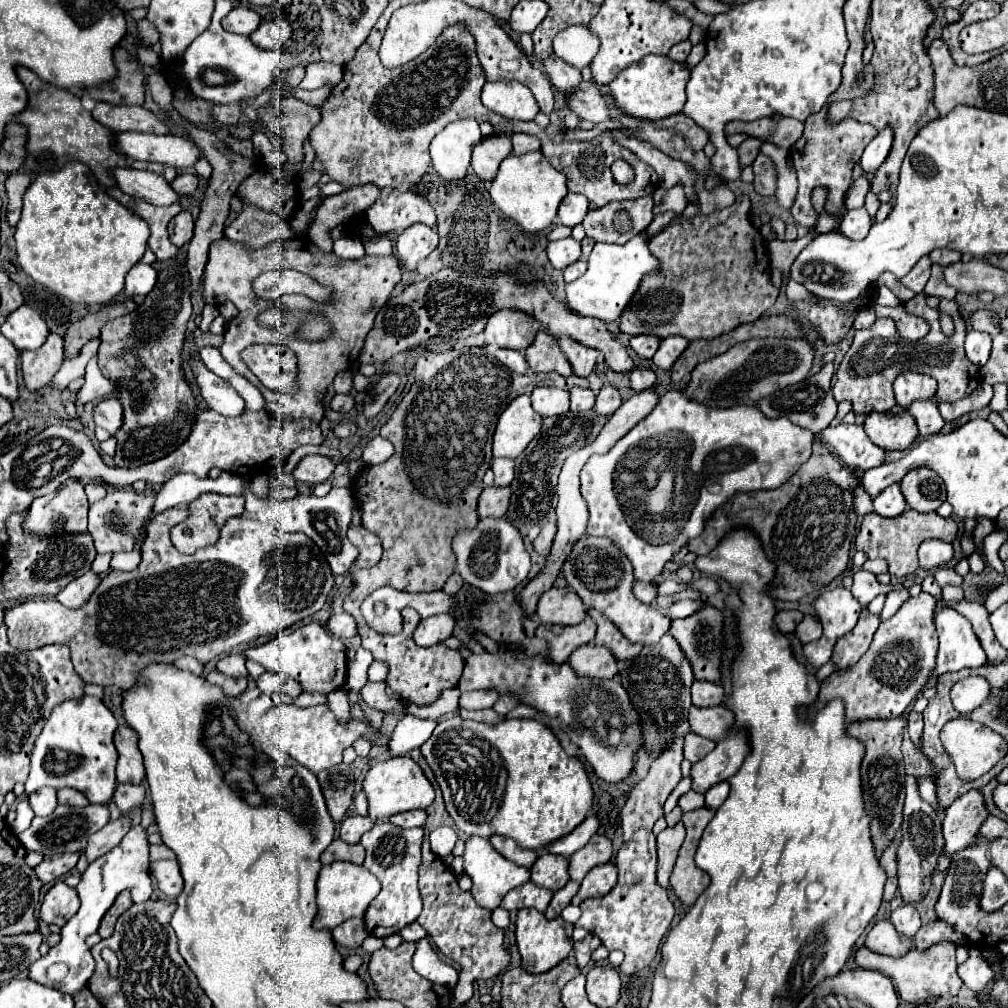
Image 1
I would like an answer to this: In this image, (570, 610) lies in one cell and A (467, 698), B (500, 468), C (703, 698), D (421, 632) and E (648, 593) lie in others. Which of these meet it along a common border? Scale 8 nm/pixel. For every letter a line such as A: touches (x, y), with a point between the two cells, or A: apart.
A: apart
B: apart
C: apart
D: apart
E: apart

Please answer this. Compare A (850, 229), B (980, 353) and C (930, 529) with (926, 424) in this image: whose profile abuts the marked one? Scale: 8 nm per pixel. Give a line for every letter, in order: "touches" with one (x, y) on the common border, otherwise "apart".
A: apart
B: apart
C: apart

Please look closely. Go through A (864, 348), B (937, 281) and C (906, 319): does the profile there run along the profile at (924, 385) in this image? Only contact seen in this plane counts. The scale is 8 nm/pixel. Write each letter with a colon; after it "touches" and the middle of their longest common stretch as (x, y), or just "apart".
A: touches (917, 372)
B: apart
C: apart

